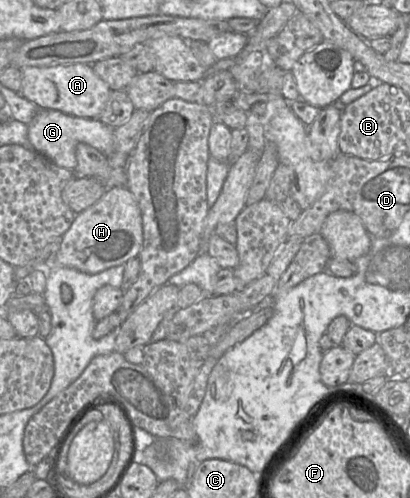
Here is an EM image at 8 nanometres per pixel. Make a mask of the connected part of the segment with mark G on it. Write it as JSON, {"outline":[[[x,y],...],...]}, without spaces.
{"outline":[[[39,109],[27,126],[27,138],[30,148],[44,155],[58,166],[74,170],[77,165],[76,147],[79,143],[88,144],[109,156],[114,151],[114,128],[105,125],[98,118],[81,118],[65,114],[58,110]]]}

